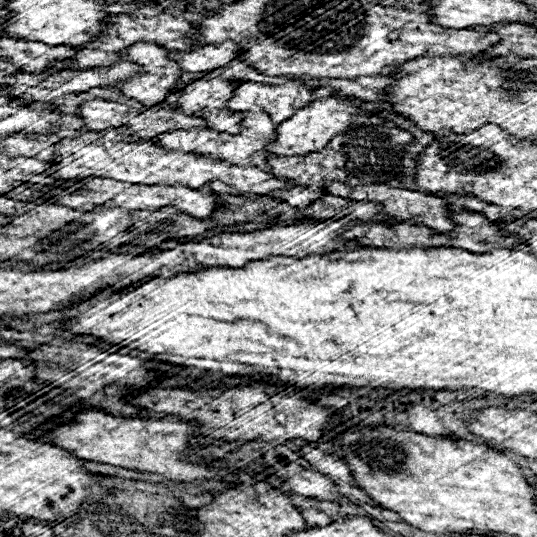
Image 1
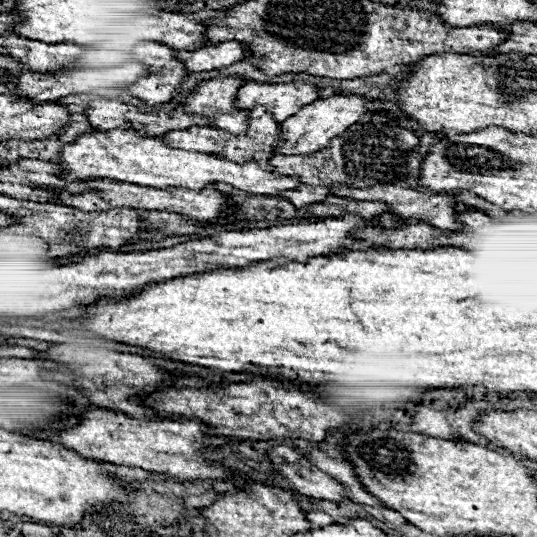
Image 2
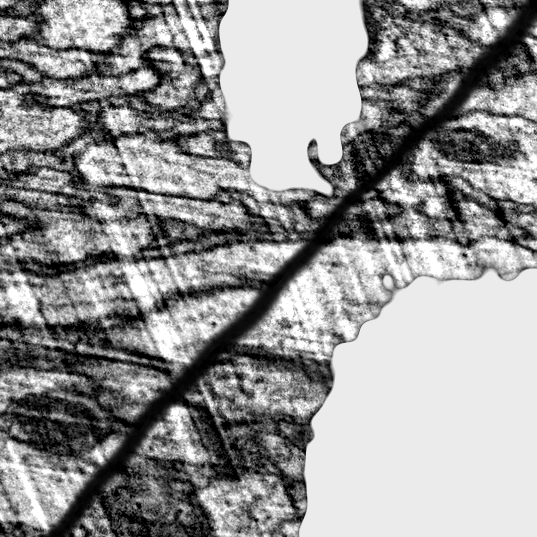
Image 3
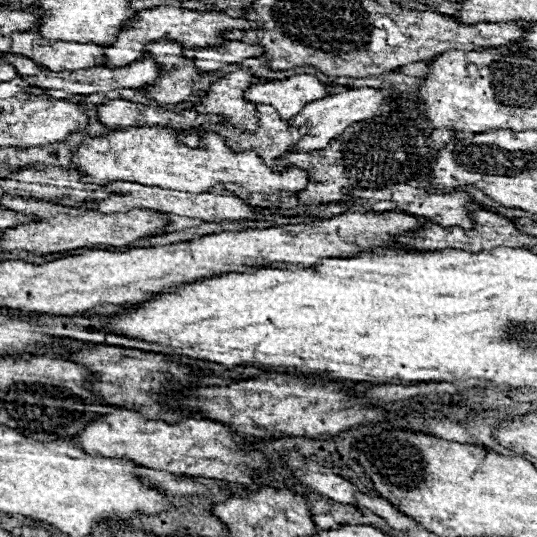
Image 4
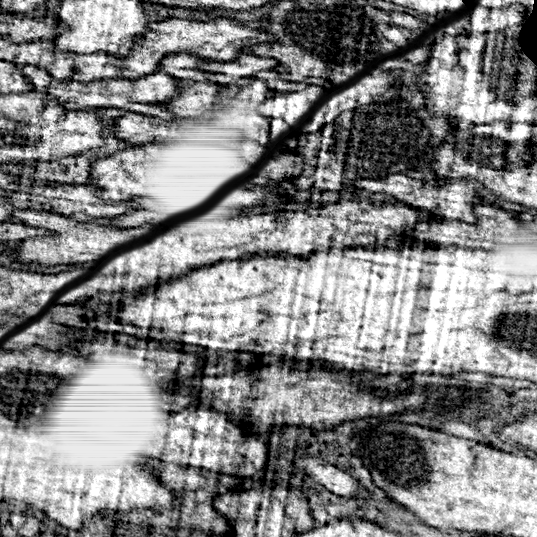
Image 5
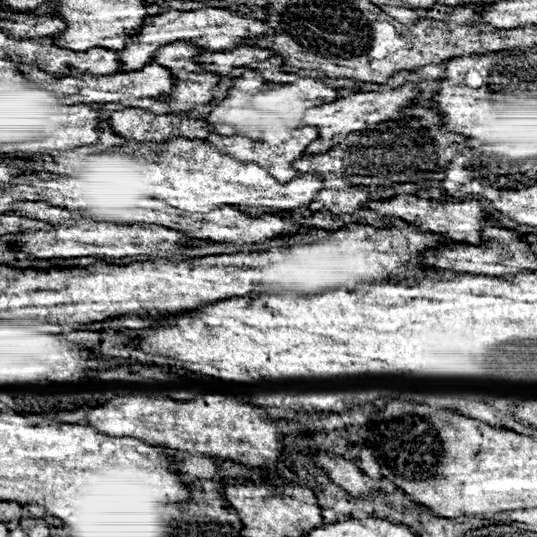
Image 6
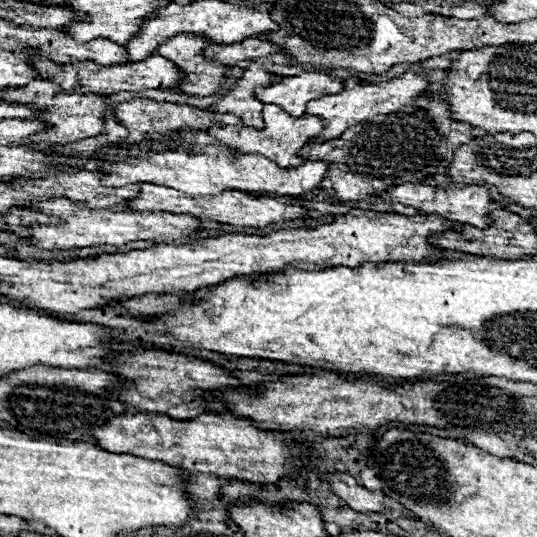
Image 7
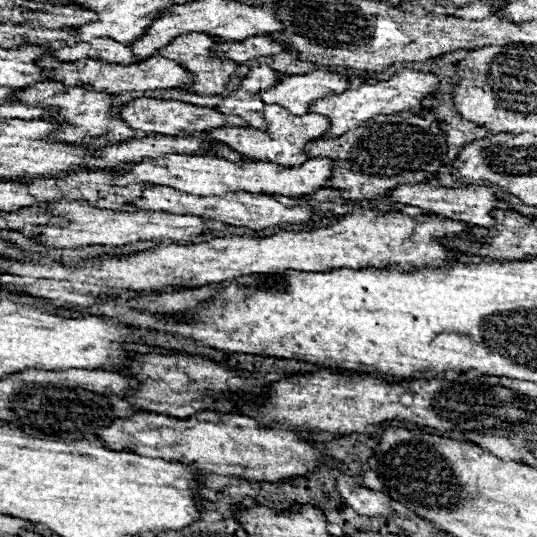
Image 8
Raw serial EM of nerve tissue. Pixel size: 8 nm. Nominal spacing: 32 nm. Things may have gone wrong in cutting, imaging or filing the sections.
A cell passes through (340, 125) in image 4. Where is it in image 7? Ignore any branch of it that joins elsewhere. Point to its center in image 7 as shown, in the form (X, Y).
(351, 107)

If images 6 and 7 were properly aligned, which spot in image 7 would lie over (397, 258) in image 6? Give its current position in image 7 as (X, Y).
(398, 239)

